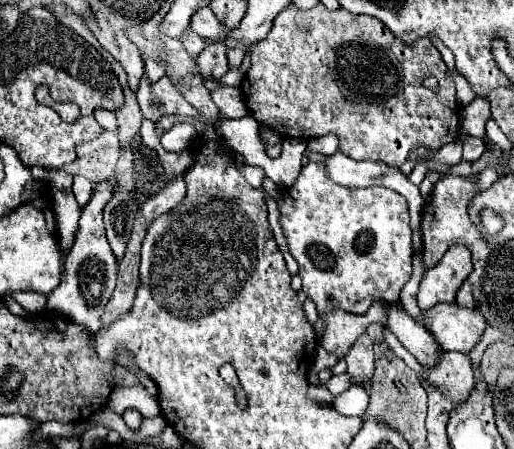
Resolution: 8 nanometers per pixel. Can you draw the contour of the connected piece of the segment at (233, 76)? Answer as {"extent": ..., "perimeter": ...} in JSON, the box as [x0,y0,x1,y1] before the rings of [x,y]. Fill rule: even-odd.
{"extent":[211,69,241,87],"perimeter":[[[231,69],[231,71],[227,71],[227,75],[223,75],[223,77],[211,77],[211,81],[215,81],[215,83],[221,83],[221,85],[231,85],[231,87],[239,87],[241,85],[241,71],[239,69]]]}

